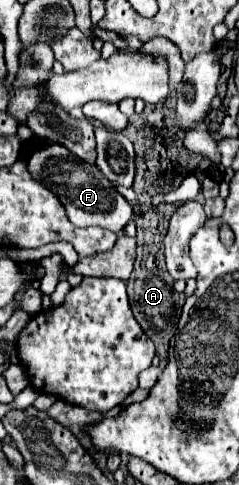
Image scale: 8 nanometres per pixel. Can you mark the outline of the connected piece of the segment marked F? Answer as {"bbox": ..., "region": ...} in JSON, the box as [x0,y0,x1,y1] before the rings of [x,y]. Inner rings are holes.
{"bbox":[26,140,134,232],"region":[[[46,140],[44,148],[36,150],[28,158],[26,168],[36,182],[44,184],[50,192],[54,192],[54,196],[66,208],[68,220],[74,226],[84,226],[84,228],[100,226],[100,228],[106,228],[112,232],[120,232],[134,214],[134,208],[126,202],[124,196],[120,196],[116,192],[112,182],[106,176],[102,176],[102,172],[96,170],[96,166],[86,164],[84,160],[80,160],[78,156],[68,152],[68,148],[64,148],[58,142]]]}

